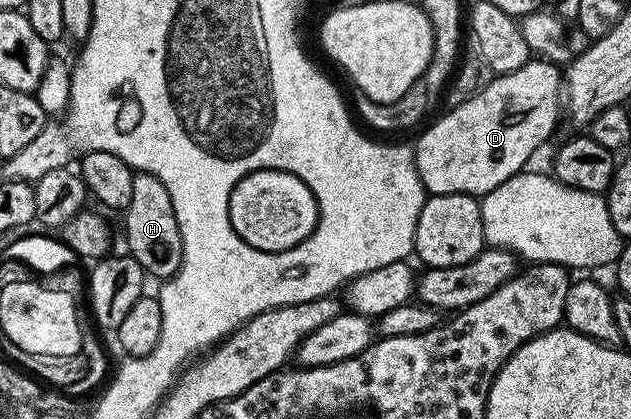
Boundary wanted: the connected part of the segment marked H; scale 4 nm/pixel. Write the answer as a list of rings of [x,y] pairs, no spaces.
[[[137,172],[131,182],[131,202],[123,209],[123,216],[125,240],[129,243],[128,255],[133,256],[150,277],[168,278],[175,275],[181,265],[181,235],[167,186],[151,174]]]

